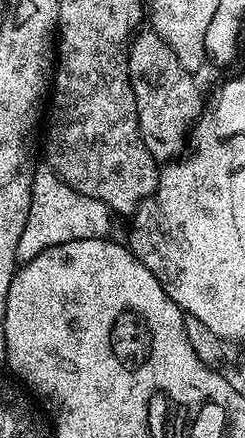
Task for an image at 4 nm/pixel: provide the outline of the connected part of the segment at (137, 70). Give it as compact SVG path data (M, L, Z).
M150 27L132 36L127 50L127 74L137 103L139 130L145 147L156 162L170 163L176 160L188 148L189 138L196 128L195 120L203 109L203 97L199 94L196 78L185 67L181 67L177 55L173 55L173 51Z

